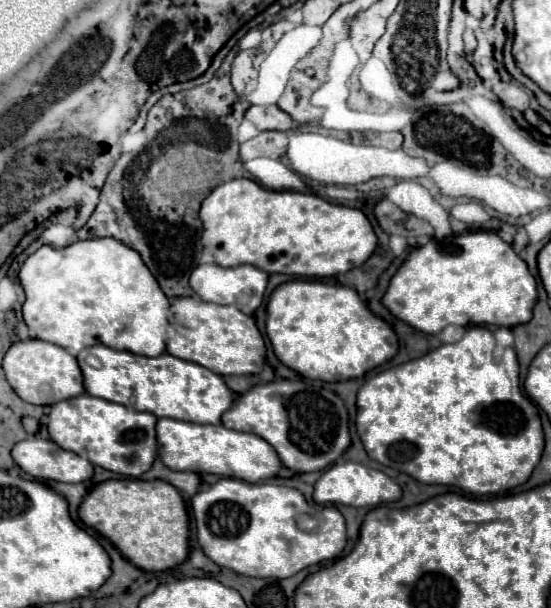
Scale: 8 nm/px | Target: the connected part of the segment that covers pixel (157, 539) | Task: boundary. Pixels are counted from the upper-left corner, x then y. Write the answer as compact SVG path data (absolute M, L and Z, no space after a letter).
M109 479L95 485L79 505L79 519L107 537L121 555L143 571L181 565L189 553L189 517L179 491L167 481Z

